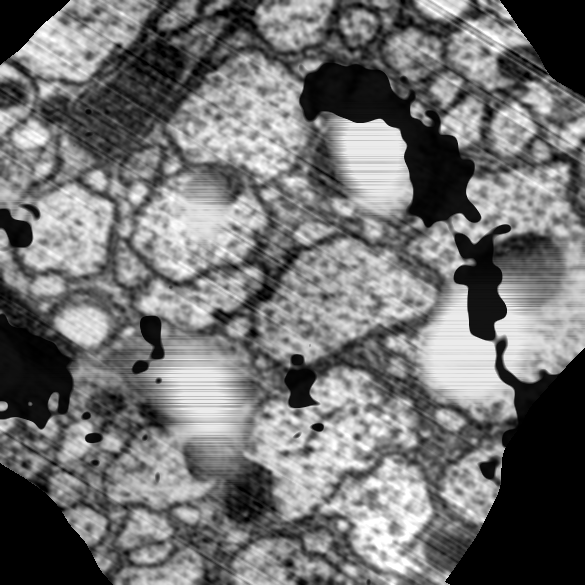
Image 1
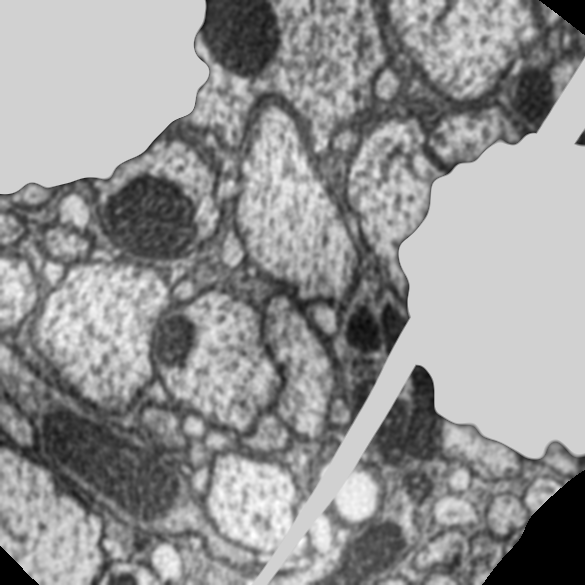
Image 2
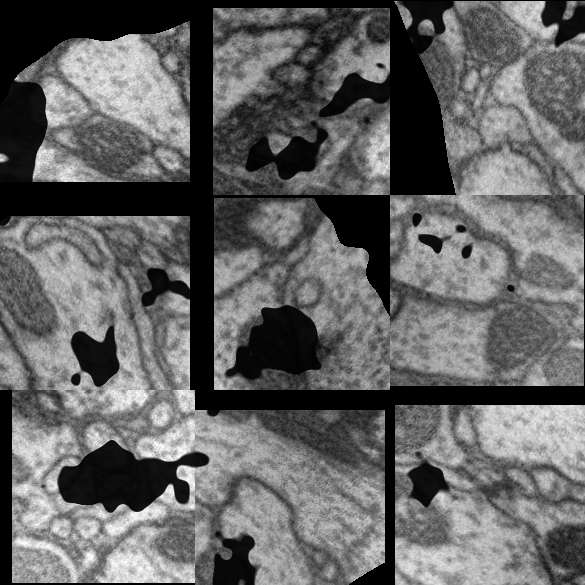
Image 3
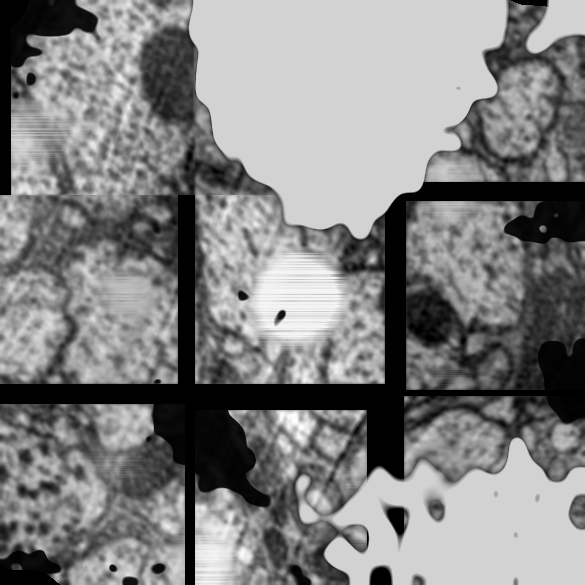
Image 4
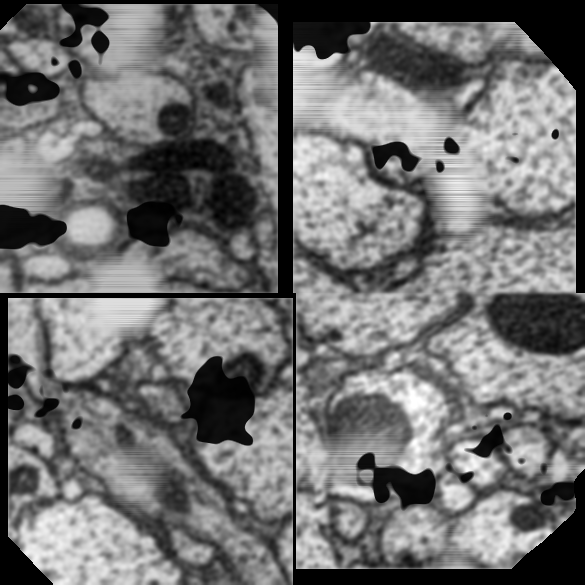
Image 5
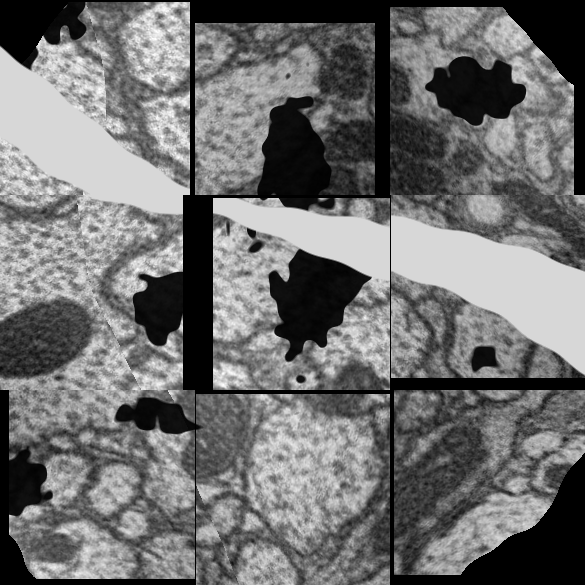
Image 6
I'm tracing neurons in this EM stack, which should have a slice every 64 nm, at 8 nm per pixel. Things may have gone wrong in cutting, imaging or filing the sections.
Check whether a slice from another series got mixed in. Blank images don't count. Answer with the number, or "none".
3

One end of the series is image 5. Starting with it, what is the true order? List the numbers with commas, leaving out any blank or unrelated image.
5, 6, 2, 1, 4

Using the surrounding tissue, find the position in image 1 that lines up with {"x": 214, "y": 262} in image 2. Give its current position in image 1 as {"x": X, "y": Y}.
{"x": 301, "y": 214}

